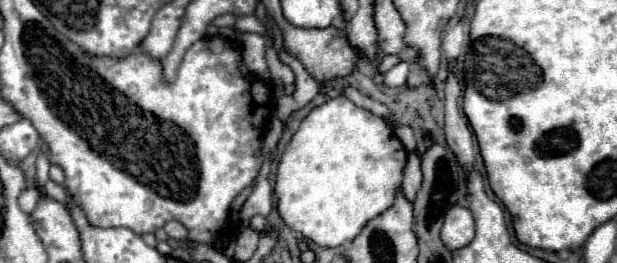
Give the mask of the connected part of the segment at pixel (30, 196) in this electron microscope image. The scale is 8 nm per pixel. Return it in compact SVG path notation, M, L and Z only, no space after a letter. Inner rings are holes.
M36 185L28 187L28 189L20 195L18 203L20 203L20 207L22 207L26 213L32 213L32 209L34 209L36 203L38 203L38 189L36 189Z

